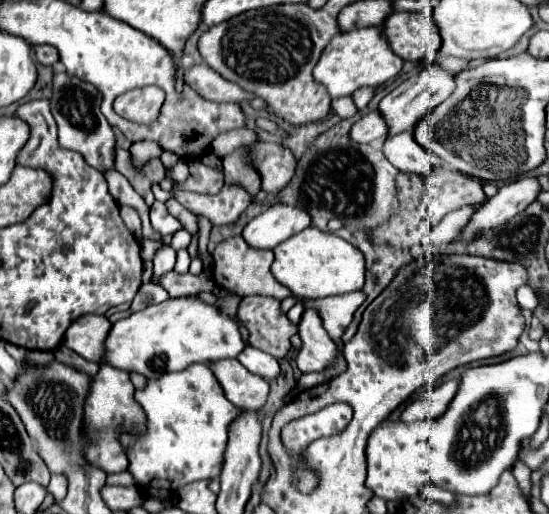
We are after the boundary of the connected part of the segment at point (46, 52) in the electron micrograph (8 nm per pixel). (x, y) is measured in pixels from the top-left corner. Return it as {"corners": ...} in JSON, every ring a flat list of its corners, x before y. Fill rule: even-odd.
{"corners":[[36,45,34,51,36,51,38,63,42,63,42,65,56,65,58,63,58,51,56,49,52,49,48,45]]}

